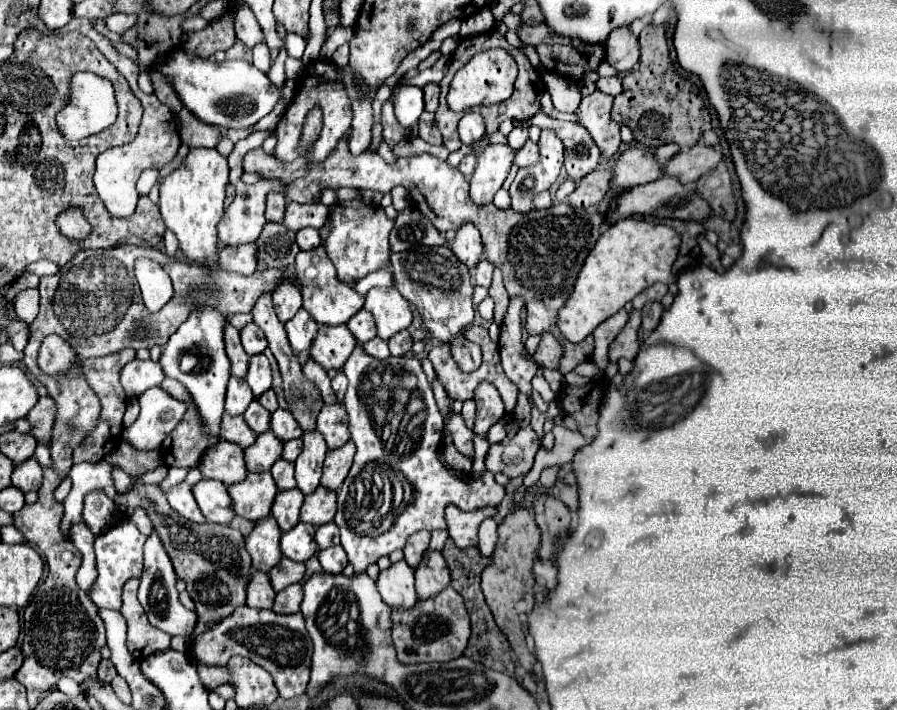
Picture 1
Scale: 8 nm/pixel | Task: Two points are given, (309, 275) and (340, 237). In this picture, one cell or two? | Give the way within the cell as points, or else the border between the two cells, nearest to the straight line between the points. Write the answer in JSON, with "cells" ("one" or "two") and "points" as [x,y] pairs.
{"cells":"two","points":[[335,205],[332,214],[332,231],[328,239],[326,239],[326,249],[329,260],[332,260],[336,268],[338,279],[342,283],[349,284]]}

